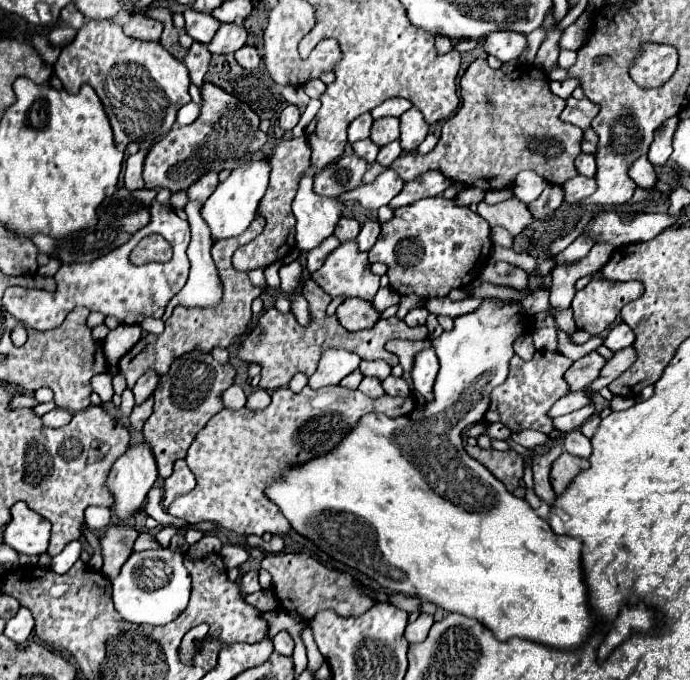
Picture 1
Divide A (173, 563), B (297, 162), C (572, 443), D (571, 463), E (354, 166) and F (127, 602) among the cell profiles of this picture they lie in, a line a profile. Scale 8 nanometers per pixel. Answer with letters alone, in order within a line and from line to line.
A F
B
C
D
E

